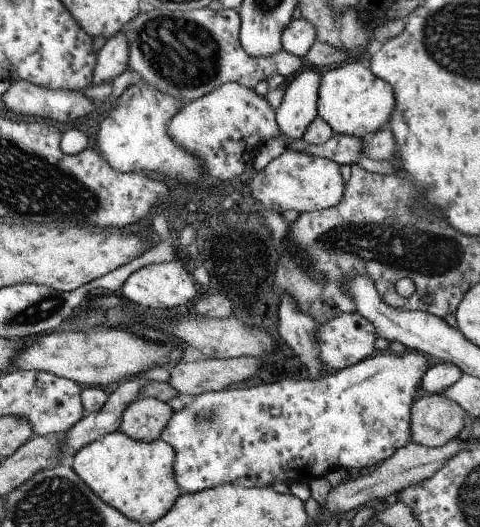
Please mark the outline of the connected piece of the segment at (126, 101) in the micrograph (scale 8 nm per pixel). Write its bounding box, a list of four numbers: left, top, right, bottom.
[97,81,207,181]

